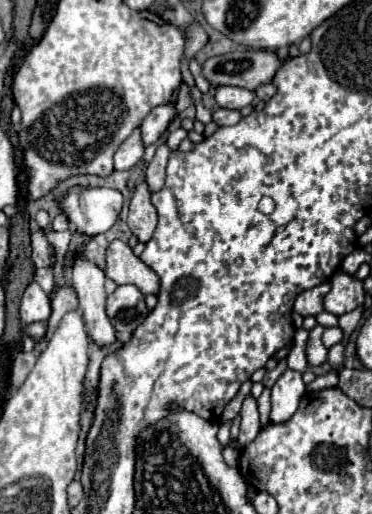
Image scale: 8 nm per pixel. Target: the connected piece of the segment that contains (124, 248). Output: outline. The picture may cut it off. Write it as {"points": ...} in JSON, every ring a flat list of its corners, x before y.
{"points":[[113,240,107,248,107,278,115,280,115,284,133,284,143,294,157,294,159,276,145,266,129,248,127,242]]}

